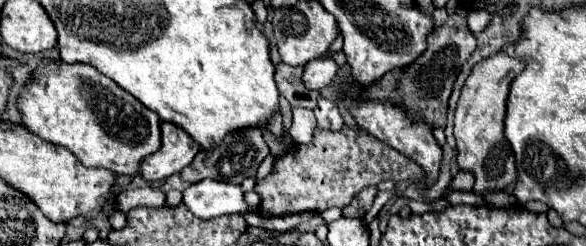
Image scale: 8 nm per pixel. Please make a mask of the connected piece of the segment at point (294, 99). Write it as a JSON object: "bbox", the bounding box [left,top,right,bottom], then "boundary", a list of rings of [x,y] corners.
{"bbox":[276,62,320,108],"boundary":[[[280,62],[276,68],[276,86],[278,86],[280,94],[290,102],[290,106],[314,108],[320,92],[308,90],[302,84],[300,76],[302,76],[302,68],[292,68],[292,66],[286,66],[284,62]]]}

